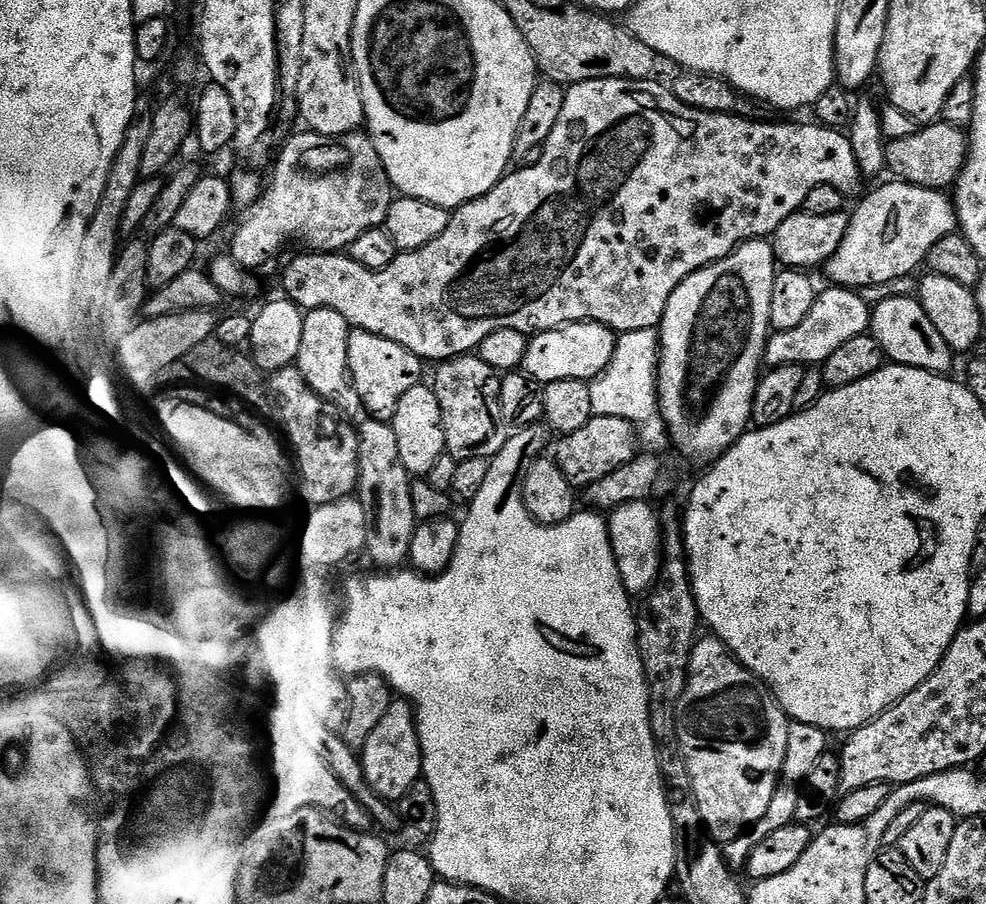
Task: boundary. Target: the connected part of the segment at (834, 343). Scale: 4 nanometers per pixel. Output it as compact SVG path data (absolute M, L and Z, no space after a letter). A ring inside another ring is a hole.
M828 286L817 295L814 306L810 310L810 314L806 316L806 322L802 322L794 328L794 330L786 330L785 332L776 332L769 335L768 345L764 351L764 364L769 369L781 368L783 364L798 364L801 366L809 366L808 364L823 365L824 361L830 358L830 354L834 354L834 350L838 350L838 346L843 346L845 342L850 342L850 338L855 336L863 336L870 328L870 304L863 300L859 291L851 288L838 288Z

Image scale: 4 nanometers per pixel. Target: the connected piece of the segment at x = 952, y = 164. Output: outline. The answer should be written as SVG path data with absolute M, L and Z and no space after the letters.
M928 122L910 138L889 140L886 144L887 171L893 172L897 181L919 188L948 190L956 183L968 161L970 136L958 126L943 122Z

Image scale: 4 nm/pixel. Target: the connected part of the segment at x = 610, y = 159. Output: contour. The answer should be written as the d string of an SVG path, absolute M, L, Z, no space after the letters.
M622 77L606 78L605 80L596 81L582 81L580 84L571 85L564 93L564 105L562 106L562 114L558 118L558 126L554 126L554 130L550 134L550 138L544 143L545 157L538 165L520 166L520 169L509 171L501 178L500 182L494 186L494 190L490 190L486 195L478 197L477 200L472 200L469 204L463 204L462 207L455 209L451 213L446 230L442 234L438 234L438 238L434 238L434 242L430 242L426 246L422 246L413 252L401 252L400 255L394 258L394 262L388 268L384 268L381 272L370 270L366 266L362 266L358 262L354 262L351 256L347 254L337 254L334 252L322 252L319 250L309 251L309 256L298 256L288 266L284 272L284 288L287 299L295 301L299 304L301 309L311 310L314 308L330 308L338 310L349 322L352 328L361 328L370 334L378 334L382 338L390 338L394 342L398 342L402 346L406 346L406 350L410 350L421 360L425 362L443 362L452 360L455 356L462 356L471 353L473 350L479 349L480 344L486 338L490 338L490 334L494 334L494 330L502 330L503 328L513 328L525 334L535 334L538 332L549 332L555 328L560 328L563 324L582 324L586 320L592 320L596 324L604 324L607 328L611 328L613 332L619 334L622 332L633 332L634 330L646 330L647 328L656 328L660 321L664 318L664 311L666 310L670 298L674 294L674 290L678 290L678 286L690 274L694 274L698 270L702 270L708 264L714 264L716 261L726 258L730 253L736 251L745 240L762 240L770 238L778 230L778 226L782 226L782 222L786 222L786 218L790 218L790 214L801 211L806 202L806 198L810 194L810 190L814 190L814 186L834 186L845 198L852 198L852 196L859 197L860 183L862 177L860 174L860 167L858 166L858 158L854 156L852 143L849 142L847 135L843 131L835 128L826 128L819 123L811 122L812 124L760 124L759 119L745 120L742 116L723 116L722 114L710 114L702 110L694 110L690 106L686 106L682 102L678 102L678 98L674 98L672 89L665 88L659 79L651 78L649 80L629 80Z

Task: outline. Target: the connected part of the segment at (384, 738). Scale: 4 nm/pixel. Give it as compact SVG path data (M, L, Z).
M403 698L393 699L390 710L386 710L378 730L366 738L360 752L366 782L389 802L398 802L416 784L421 783L424 774L424 755L420 749L420 739L416 729L416 709Z

